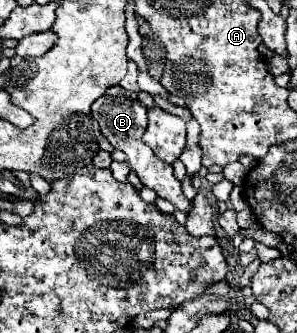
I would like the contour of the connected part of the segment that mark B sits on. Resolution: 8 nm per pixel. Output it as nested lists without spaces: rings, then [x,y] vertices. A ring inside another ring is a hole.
[[[128,91],[126,101],[106,103],[106,101],[100,99],[100,101],[96,101],[92,105],[92,115],[100,123],[102,135],[114,145],[114,149],[120,149],[120,151],[126,153],[128,163],[130,163],[132,171],[138,175],[138,179],[142,181],[142,185],[152,189],[158,197],[168,199],[176,209],[190,211],[190,201],[184,197],[184,193],[180,189],[180,181],[172,175],[172,165],[168,165],[162,159],[158,159],[154,155],[154,151],[146,143],[142,143],[142,133],[144,133],[146,123],[148,123],[148,115],[146,113],[148,113],[146,107],[138,101],[138,93],[134,93],[134,91]]]

